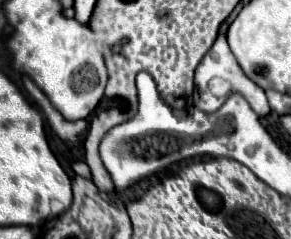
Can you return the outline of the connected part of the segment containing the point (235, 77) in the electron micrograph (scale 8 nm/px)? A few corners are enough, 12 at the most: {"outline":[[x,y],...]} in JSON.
{"outline":[[221,24],[195,70],[195,106],[215,112],[241,94],[257,116],[269,114],[253,84],[227,46]]}

